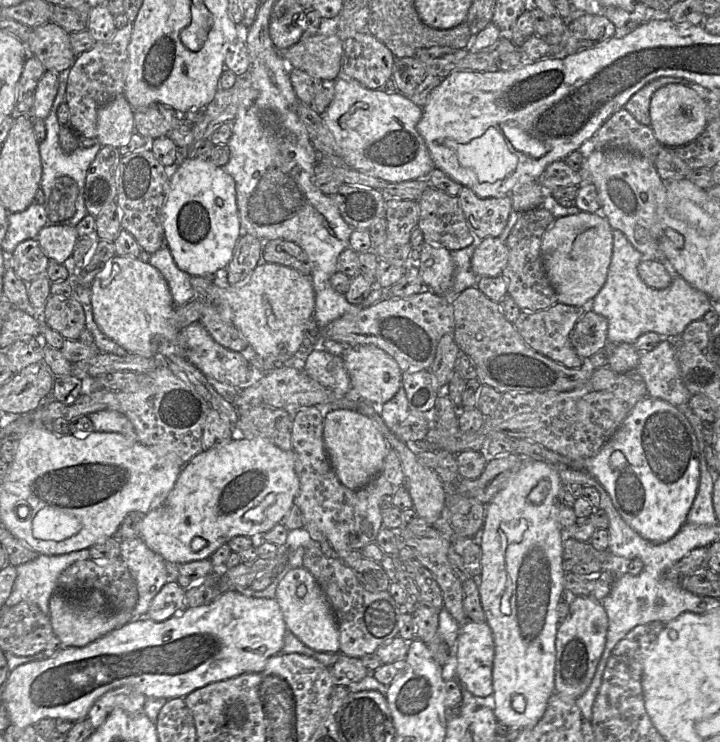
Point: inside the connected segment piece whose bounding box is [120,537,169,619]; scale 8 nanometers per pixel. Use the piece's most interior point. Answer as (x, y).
(148, 569)

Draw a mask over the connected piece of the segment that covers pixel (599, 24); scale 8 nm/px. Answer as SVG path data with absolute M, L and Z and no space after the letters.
M574 10L568 21L568 29L571 35L579 41L579 47L582 50L614 38L617 28L601 13L578 13Z

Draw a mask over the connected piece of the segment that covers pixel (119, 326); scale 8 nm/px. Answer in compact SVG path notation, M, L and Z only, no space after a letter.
M115 255L91 284L93 317L100 330L129 354L152 358L162 343L178 346L175 306L160 271L139 257Z

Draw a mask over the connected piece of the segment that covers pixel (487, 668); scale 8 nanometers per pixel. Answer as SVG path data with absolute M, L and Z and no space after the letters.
M465 621L459 627L454 658L455 678L472 695L486 698L493 694L494 640L489 625Z

